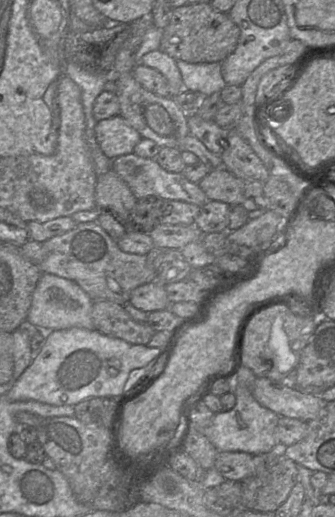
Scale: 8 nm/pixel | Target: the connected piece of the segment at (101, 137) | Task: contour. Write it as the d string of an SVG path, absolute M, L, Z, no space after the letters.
M118 114L97 121L95 138L102 152L113 160L118 156L133 152L142 136Z

